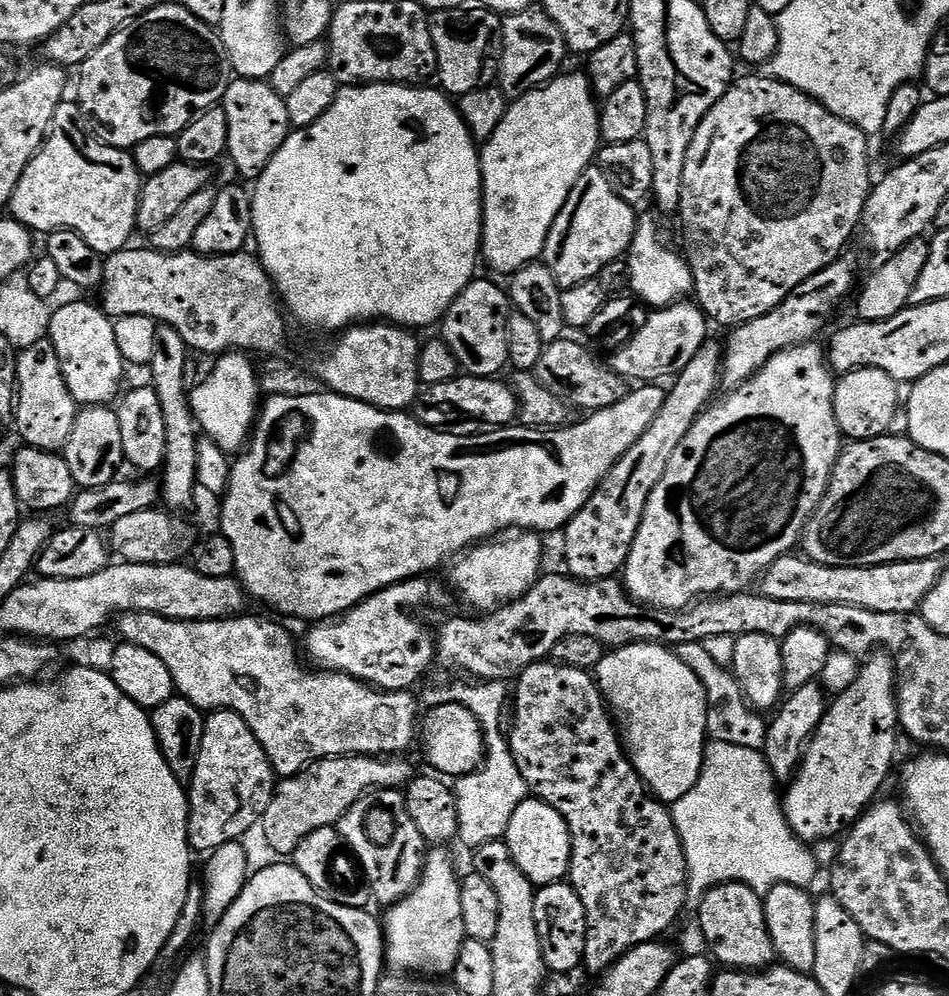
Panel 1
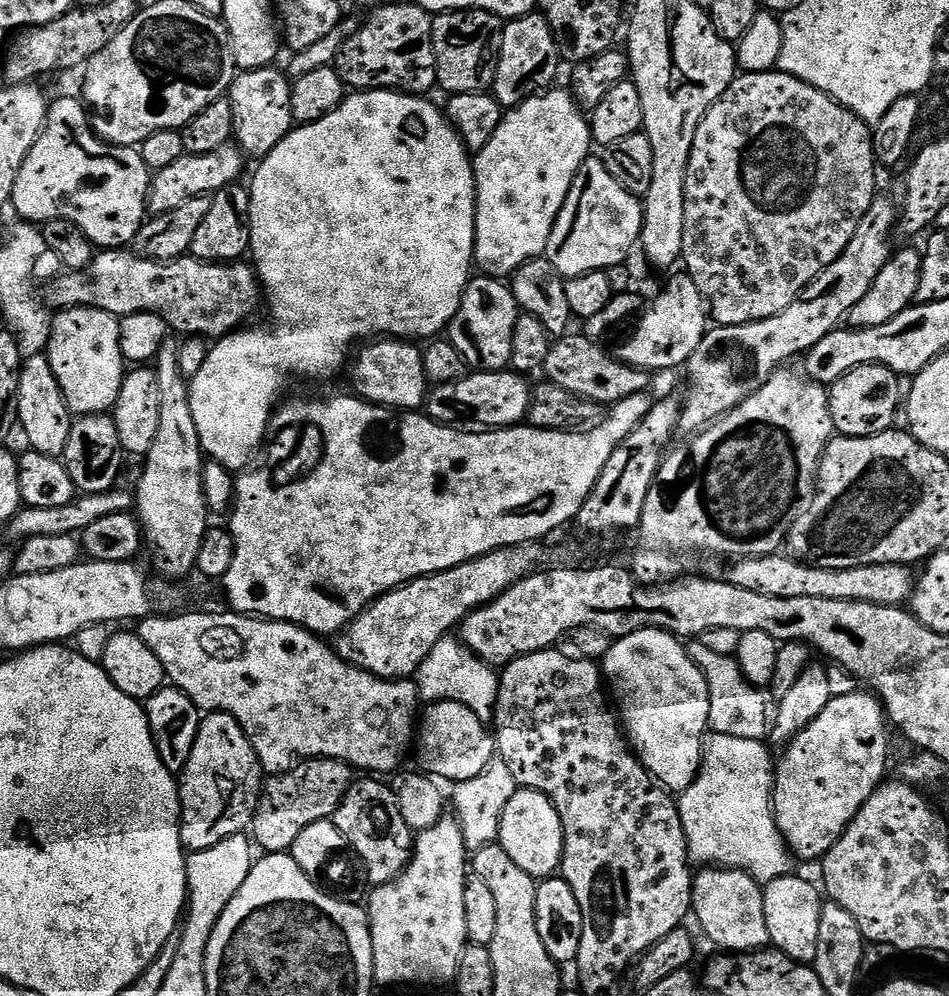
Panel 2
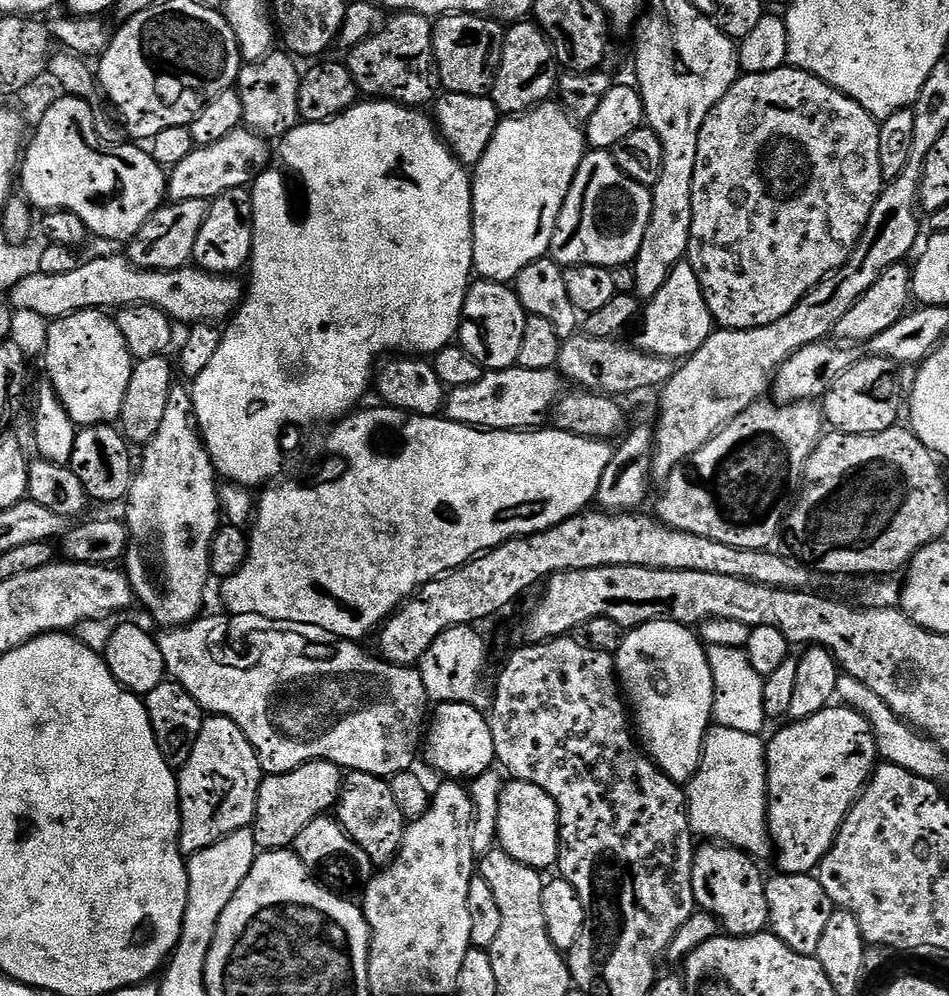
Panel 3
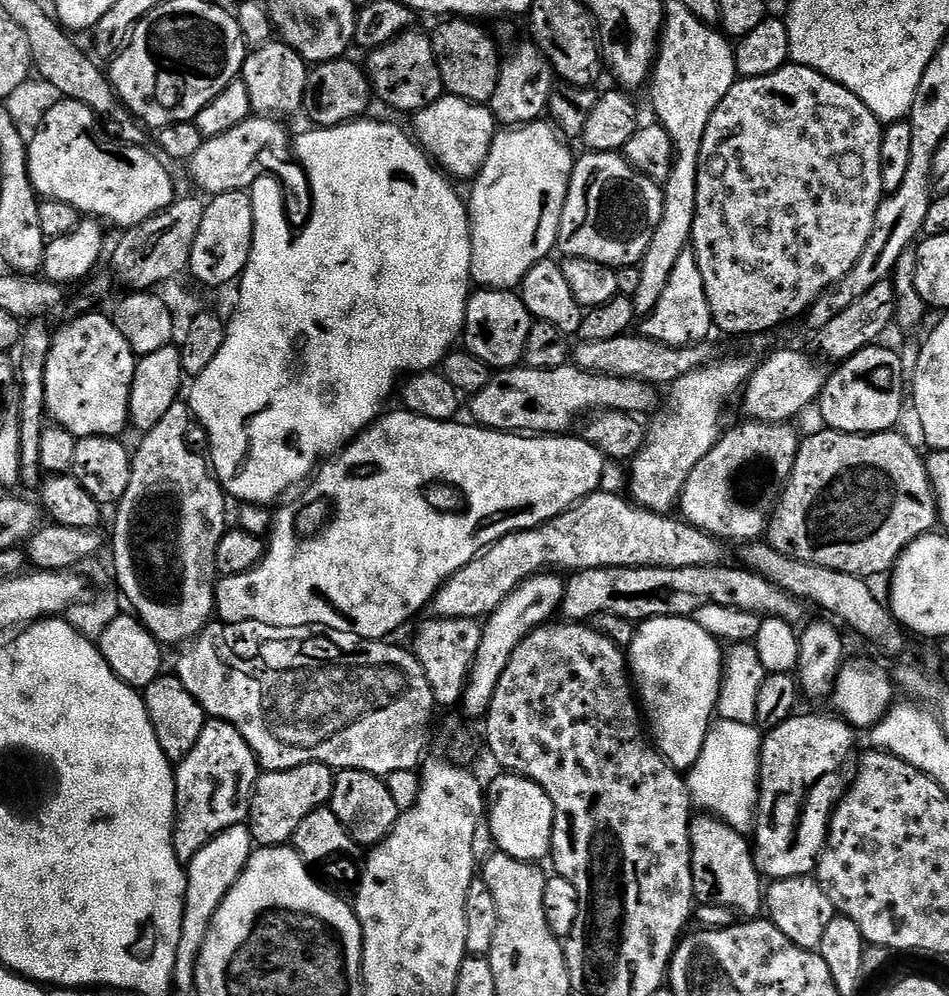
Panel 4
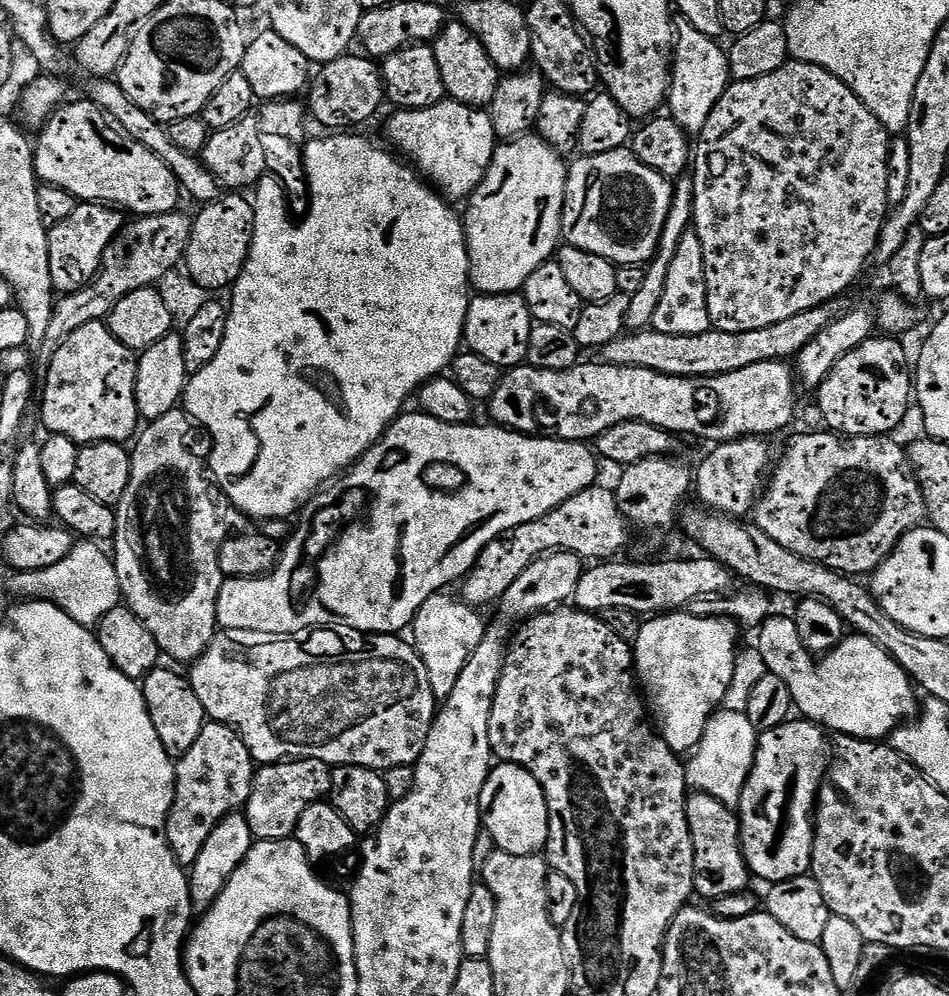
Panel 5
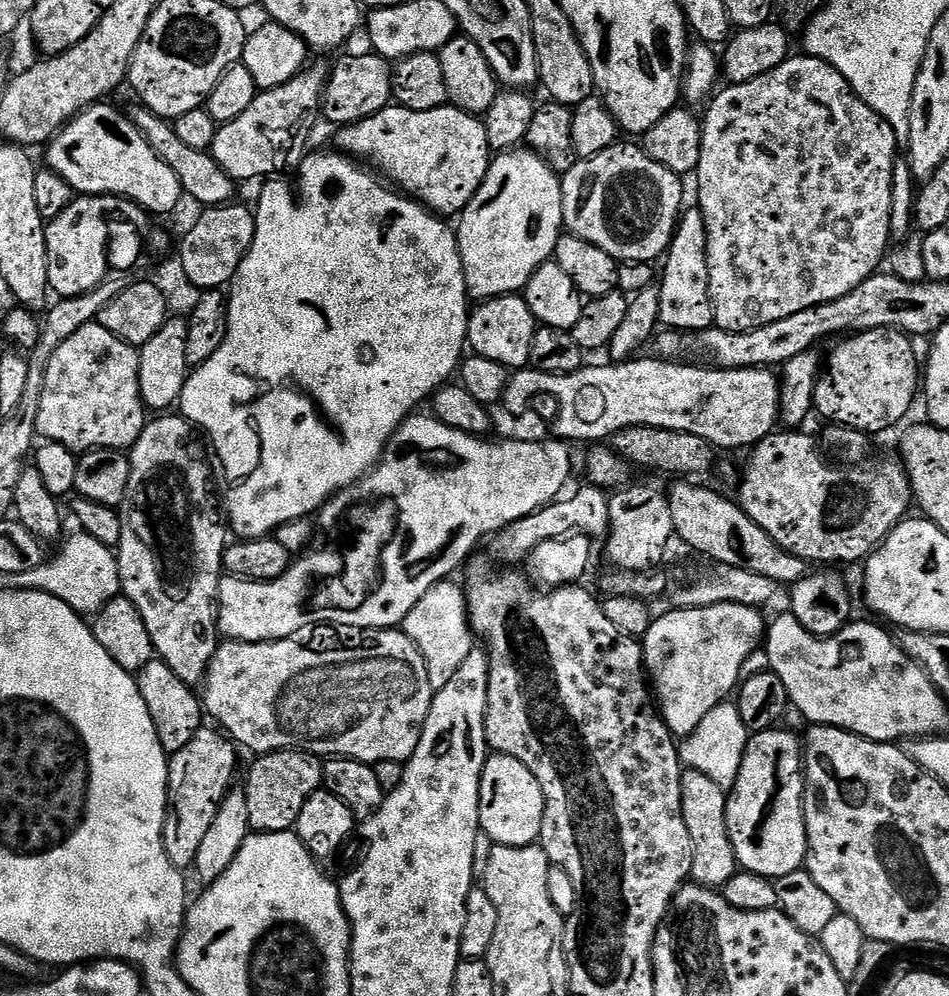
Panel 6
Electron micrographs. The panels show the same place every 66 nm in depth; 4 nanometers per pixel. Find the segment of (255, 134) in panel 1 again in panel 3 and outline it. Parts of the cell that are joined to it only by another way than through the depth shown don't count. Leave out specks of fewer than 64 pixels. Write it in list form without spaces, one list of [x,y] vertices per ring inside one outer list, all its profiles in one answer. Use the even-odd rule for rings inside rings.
[[[273,50],[261,60],[245,63],[241,67],[240,77],[236,79],[234,87],[242,98],[244,124],[257,136],[276,142],[301,123],[298,90],[302,72],[296,69],[295,63],[297,61],[287,51]]]

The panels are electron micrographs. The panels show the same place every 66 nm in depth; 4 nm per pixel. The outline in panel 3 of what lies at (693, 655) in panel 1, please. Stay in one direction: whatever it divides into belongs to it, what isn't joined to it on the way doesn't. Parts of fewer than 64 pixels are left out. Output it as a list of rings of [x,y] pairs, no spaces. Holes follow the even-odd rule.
[[[710,644],[707,645],[706,651],[710,662],[710,674],[714,674],[713,721],[726,732],[760,736],[763,733],[764,724],[769,723],[766,706],[762,706],[765,677],[758,674],[758,670],[754,670],[744,648]]]

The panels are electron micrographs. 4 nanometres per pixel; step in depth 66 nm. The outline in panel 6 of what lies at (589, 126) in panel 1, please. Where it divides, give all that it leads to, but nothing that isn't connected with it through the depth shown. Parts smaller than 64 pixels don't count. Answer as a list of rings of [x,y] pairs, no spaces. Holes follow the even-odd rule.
[[[531,150],[501,152],[489,163],[486,178],[482,182],[482,186],[478,186],[478,194],[474,194],[472,201],[460,213],[458,217],[460,228],[458,224],[458,227],[455,229],[456,241],[460,247],[460,257],[462,258],[462,266],[464,267],[466,286],[468,287],[468,295],[473,301],[483,302],[493,300],[496,296],[511,296],[513,294],[523,293],[524,288],[528,285],[530,278],[534,274],[534,270],[538,270],[538,266],[547,264],[553,259],[556,243],[564,228],[564,211],[562,210],[560,182],[561,177],[557,173],[552,172],[546,161]]]

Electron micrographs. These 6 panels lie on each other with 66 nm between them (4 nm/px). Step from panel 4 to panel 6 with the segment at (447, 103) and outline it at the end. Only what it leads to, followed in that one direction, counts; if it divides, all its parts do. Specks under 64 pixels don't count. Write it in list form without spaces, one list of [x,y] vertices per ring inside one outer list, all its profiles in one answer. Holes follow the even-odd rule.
[[[389,106],[362,122],[345,124],[337,132],[340,133],[336,136],[335,147],[341,153],[361,161],[373,160],[385,181],[391,182],[412,199],[420,201],[424,207],[441,218],[459,217],[464,207],[474,198],[474,194],[478,194],[478,186],[482,186],[488,173],[490,149],[486,142],[486,126],[483,119],[451,106],[425,112]]]

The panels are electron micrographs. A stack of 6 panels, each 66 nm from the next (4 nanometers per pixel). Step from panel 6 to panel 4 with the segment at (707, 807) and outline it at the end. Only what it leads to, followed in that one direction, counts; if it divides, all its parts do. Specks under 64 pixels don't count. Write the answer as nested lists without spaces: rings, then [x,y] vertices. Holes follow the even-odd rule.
[[[711,814],[693,815],[690,826],[694,894],[700,904],[726,906],[744,918],[761,915],[766,904],[766,888],[756,866],[753,845],[745,833],[734,830],[725,820]]]

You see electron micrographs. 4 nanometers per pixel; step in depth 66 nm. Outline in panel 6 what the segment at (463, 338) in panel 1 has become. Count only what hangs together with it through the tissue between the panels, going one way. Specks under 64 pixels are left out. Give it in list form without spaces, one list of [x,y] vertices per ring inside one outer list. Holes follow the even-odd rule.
[[[523,295],[496,296],[493,300],[477,303],[468,317],[467,347],[475,355],[490,358],[490,362],[502,362],[510,370],[529,367],[530,346],[538,325],[530,306],[526,306]]]

